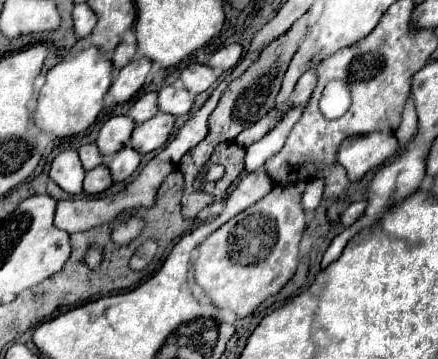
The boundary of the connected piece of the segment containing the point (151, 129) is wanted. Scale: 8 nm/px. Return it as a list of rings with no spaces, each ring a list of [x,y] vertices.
[[[157,112],[145,124],[137,124],[131,134],[131,148],[137,150],[139,154],[147,154],[161,148],[173,130],[173,122],[175,122],[173,116]]]

